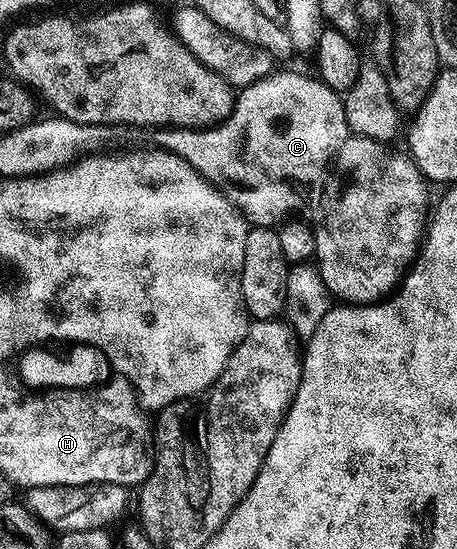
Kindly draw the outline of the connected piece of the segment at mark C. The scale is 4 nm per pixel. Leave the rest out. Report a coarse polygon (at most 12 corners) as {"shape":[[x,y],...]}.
{"shape":[[320,78],[163,126],[253,226],[313,228],[334,299],[382,301],[431,213],[408,153]]}

